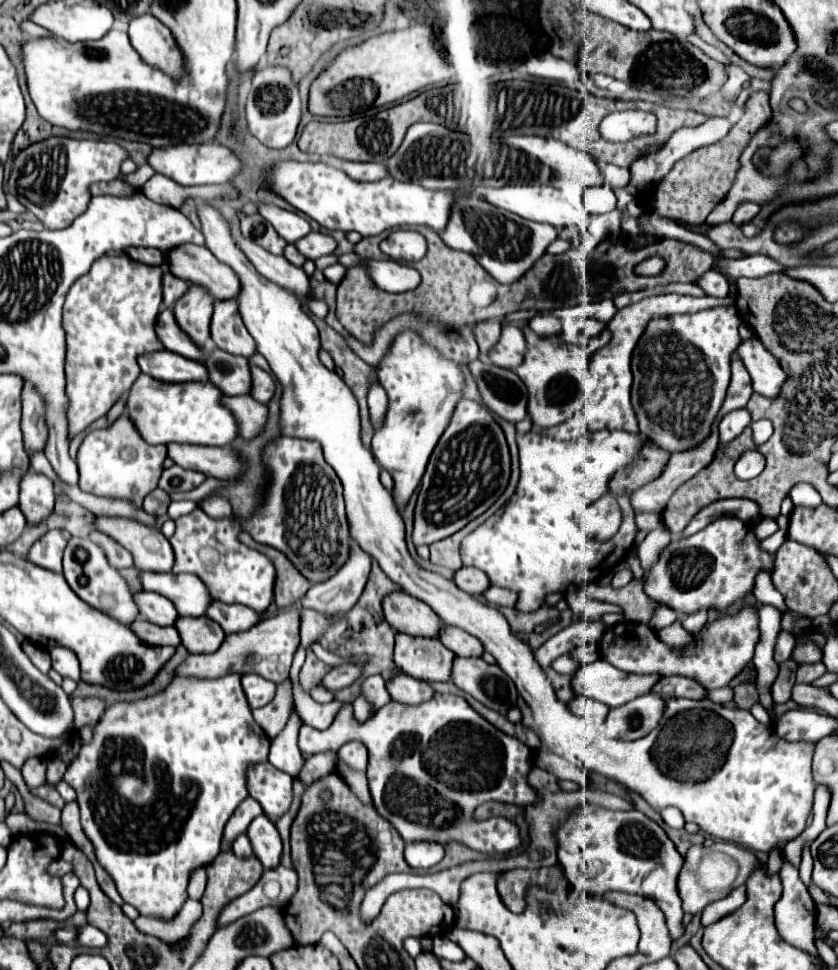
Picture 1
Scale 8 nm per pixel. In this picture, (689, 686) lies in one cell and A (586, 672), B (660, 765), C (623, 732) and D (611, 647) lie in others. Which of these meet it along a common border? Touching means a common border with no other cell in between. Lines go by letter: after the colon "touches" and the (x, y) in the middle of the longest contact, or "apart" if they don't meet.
A: touches (656, 683)
B: touches (685, 697)
C: touches (659, 695)
D: touches (690, 678)

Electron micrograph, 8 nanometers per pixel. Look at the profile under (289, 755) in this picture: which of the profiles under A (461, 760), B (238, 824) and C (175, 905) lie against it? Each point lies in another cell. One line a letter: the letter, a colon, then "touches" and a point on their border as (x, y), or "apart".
A: touches (297, 739)
B: apart
C: touches (268, 751)

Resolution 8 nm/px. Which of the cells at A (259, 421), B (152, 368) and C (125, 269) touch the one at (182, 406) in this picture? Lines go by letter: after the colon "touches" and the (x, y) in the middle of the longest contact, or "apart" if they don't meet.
A: touches (233, 413)
B: touches (173, 382)
C: touches (134, 382)

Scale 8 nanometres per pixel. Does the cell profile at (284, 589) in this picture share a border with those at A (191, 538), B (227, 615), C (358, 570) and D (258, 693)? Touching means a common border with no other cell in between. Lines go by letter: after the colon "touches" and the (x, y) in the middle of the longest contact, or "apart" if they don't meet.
A: touches (265, 555)
B: apart
C: touches (304, 593)
D: apart

